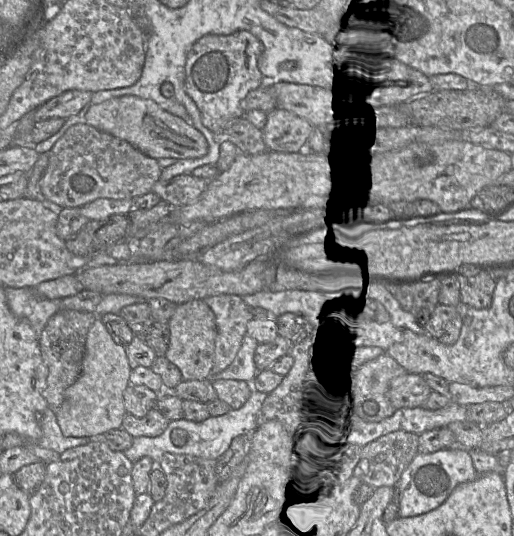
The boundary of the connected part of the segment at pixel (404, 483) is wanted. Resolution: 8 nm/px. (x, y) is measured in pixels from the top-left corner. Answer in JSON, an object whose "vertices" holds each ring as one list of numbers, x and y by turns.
{"vertices":[[451,447,432,453,418,453,403,471,397,484,400,492,399,516,413,517,439,507,461,483,469,482,479,476,472,458,463,447]]}

